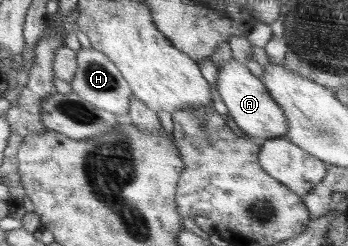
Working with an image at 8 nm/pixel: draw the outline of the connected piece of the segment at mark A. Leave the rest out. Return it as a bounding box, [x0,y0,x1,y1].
[215,58,288,141]

